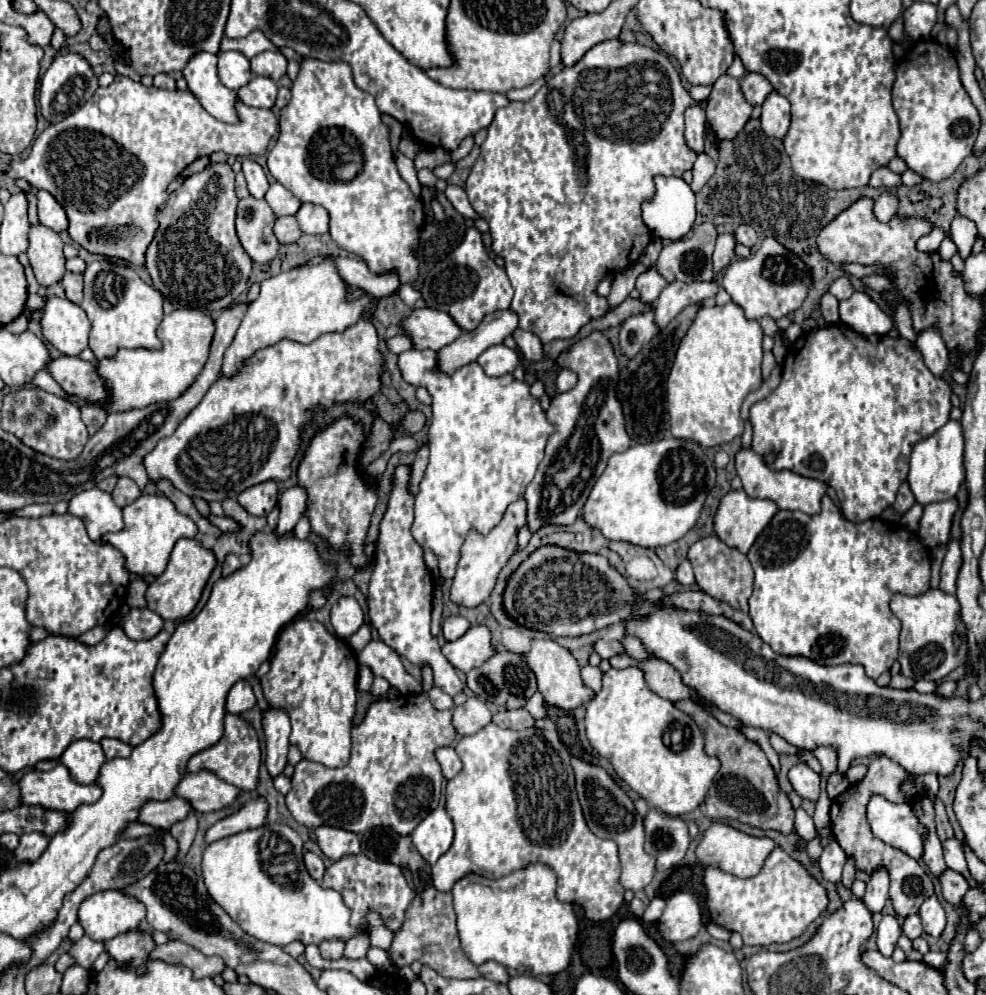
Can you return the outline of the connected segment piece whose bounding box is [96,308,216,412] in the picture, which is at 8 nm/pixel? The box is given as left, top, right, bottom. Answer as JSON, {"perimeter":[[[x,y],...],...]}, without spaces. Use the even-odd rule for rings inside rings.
{"perimeter":[[[180,308],[164,316],[160,324],[160,350],[118,350],[114,358],[96,362],[96,370],[106,380],[110,392],[110,402],[104,408],[108,412],[126,412],[132,408],[144,408],[150,404],[180,398],[180,394],[184,394],[192,386],[192,382],[204,368],[210,354],[214,330],[214,320],[208,314],[200,310]]]}

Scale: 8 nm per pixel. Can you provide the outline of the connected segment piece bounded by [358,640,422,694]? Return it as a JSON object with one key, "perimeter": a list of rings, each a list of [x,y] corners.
{"perimeter":[[[370,640],[366,648],[358,654],[358,662],[362,666],[368,666],[374,676],[382,676],[384,680],[388,680],[390,686],[398,688],[402,694],[422,692],[420,682],[406,672],[400,656],[382,640]]]}

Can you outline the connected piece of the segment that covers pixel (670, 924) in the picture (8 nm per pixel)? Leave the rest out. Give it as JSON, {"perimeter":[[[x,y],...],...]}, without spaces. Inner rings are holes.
{"perimeter":[[[676,892],[666,900],[666,908],[658,920],[658,932],[668,942],[688,940],[698,934],[702,914],[696,898],[688,892]]]}

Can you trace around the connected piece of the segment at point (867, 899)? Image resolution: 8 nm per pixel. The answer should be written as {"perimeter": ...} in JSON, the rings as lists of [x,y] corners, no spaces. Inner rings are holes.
{"perimeter":[[[876,870],[870,876],[870,882],[866,884],[866,896],[864,896],[864,904],[868,906],[868,910],[872,914],[882,912],[886,900],[888,900],[888,872],[886,870]]]}

